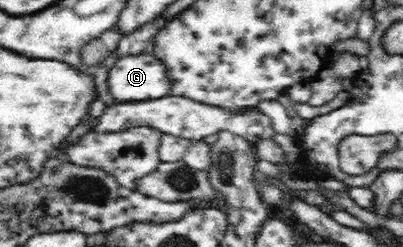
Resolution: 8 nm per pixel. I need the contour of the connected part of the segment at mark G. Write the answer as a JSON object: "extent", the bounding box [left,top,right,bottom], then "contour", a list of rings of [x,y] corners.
{"extent":[106,54,170,106],"contour":[[[154,54],[120,56],[106,72],[106,90],[111,95],[111,106],[168,95],[170,81]]]}

